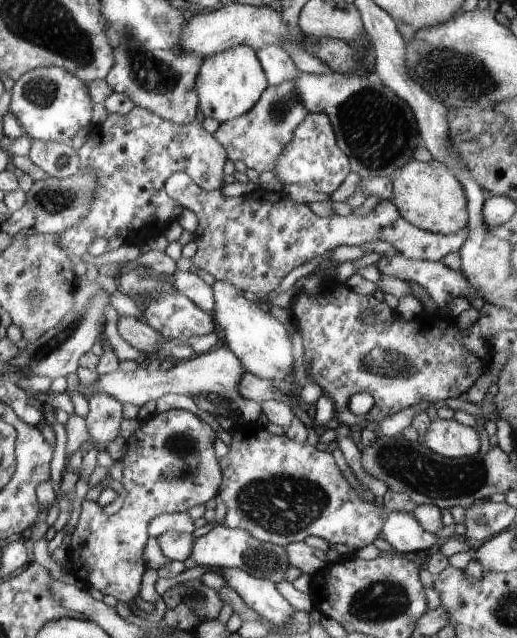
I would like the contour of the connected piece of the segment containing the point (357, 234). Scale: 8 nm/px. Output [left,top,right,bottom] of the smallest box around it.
[166,171,469,294]

